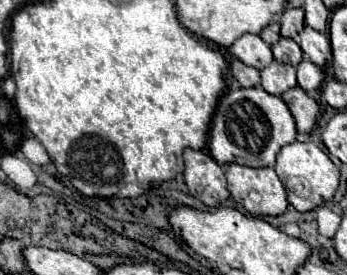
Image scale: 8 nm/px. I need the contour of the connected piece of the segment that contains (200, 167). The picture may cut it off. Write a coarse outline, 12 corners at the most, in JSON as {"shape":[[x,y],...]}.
{"shape":[[186,149],[184,179],[204,205],[230,197],[224,171],[208,153]]}

